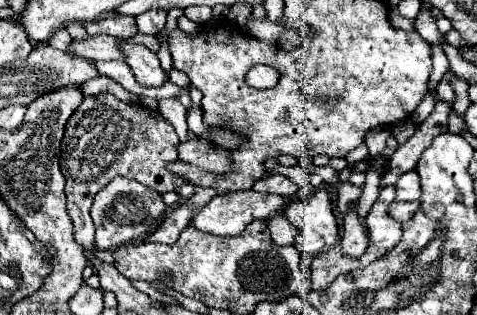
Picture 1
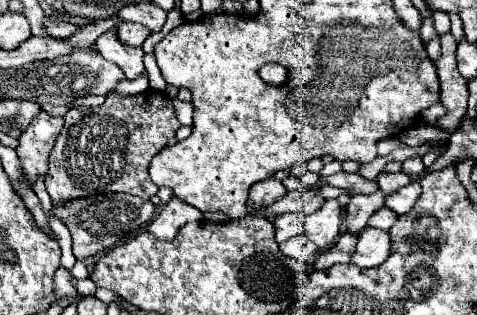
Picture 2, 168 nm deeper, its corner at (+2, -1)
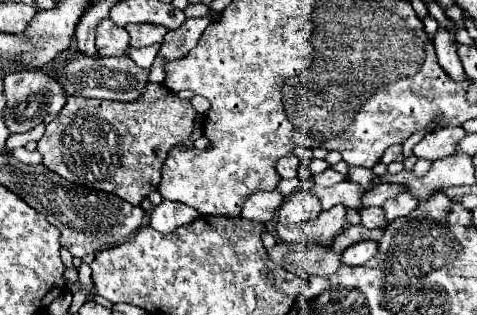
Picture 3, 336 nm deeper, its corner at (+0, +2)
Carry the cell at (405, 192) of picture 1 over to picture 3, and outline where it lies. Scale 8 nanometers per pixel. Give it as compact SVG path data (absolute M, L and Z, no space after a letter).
M406 189L404 193L398 193L398 195L392 197L390 201L386 201L386 205L384 205L386 219L392 221L392 219L398 219L398 217L404 217L404 215L408 215L416 205L418 205L418 197L416 197L410 189Z

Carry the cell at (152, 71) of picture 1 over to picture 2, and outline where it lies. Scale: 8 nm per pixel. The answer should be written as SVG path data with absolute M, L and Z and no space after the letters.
M108 30L104 32L98 40L96 40L96 50L110 62L118 64L122 68L122 72L134 80L144 72L144 64L142 64L142 48L132 48L126 46L118 40L116 30Z

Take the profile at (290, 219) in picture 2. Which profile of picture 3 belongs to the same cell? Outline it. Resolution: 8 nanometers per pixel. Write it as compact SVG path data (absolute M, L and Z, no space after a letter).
M296 191L284 199L278 209L278 223L280 225L302 225L308 219L320 215L320 201L314 197L312 191Z

